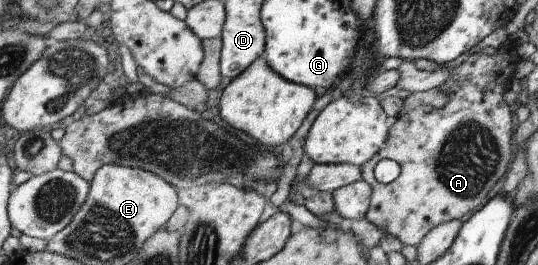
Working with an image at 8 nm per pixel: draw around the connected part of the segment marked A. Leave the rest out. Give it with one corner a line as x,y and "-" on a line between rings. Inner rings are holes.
505,40
504,43
501,43
501,45
497,47
496,53
493,54
495,55
495,57
493,57
495,61
493,61
493,59
481,61
478,56
474,56
468,60
463,67
454,68
451,73
449,73
449,77
439,85
441,91
447,93
447,103
445,103
445,105
435,108
429,105
419,105
415,107
415,109
411,109
411,111
407,112
407,115
400,115
398,118
390,120
386,143
379,148
379,151
373,155
369,161
366,161
360,167
360,179
368,183
371,190
369,205
364,213
364,218
367,219
369,223
373,223
375,227
381,229
383,234
389,233
389,235
393,235
395,239
399,239
403,246
412,245
416,248
421,243
422,237
434,227
451,220
461,219
463,215
475,211
481,203
485,203
485,197
487,197
489,189
491,189
491,187
499,181
503,173
505,173
505,169
507,169
507,165
509,165
509,159
511,159
512,126
510,112
512,109
509,107
509,102
502,99
502,95
505,92
503,88
508,82
511,82
514,77
513,69
515,69
515,65
518,63
519,59
522,58
520,47
521,46
513,44
510,40
-
381,159
391,159
391,161
395,161
395,163
399,165
400,172
398,177
388,184
381,184
373,178
372,169
375,167
377,161
381,161

